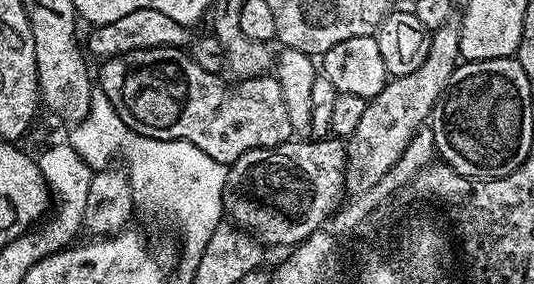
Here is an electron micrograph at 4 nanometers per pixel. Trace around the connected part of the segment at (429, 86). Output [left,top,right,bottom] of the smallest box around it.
[346,21,461,194]

